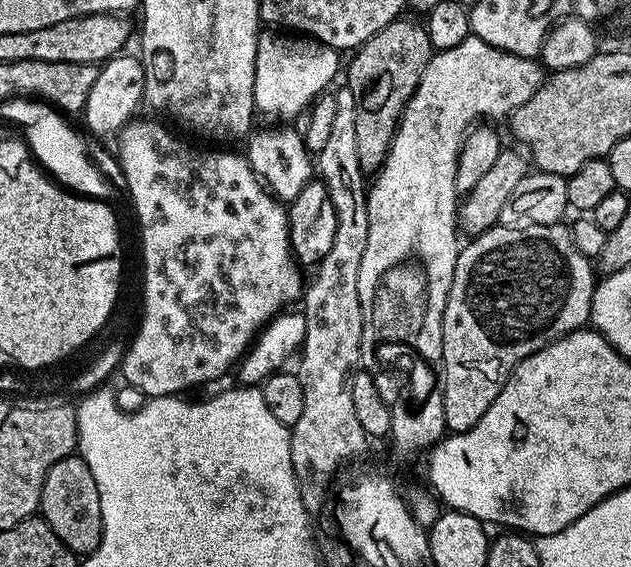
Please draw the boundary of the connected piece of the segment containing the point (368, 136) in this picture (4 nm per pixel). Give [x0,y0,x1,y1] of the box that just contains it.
[347,18,434,174]

